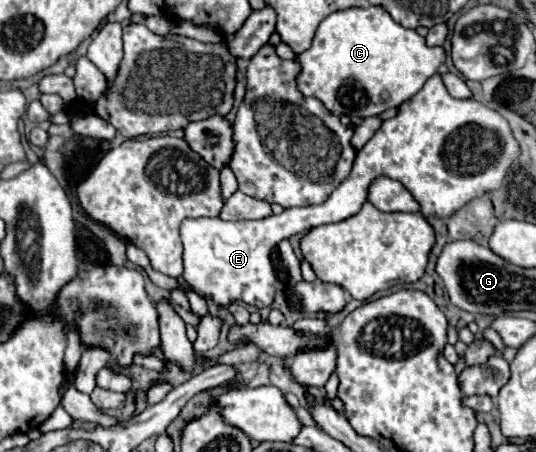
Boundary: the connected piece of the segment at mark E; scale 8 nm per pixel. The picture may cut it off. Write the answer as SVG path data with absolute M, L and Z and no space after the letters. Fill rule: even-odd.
M440 74L426 80L422 90L410 100L404 100L396 110L396 116L384 120L368 144L356 154L350 176L326 202L308 208L288 208L278 216L272 214L262 220L224 222L220 218L186 218L180 226L186 284L224 306L232 300L258 308L270 306L276 288L270 250L284 238L354 216L364 204L370 182L380 174L402 182L420 204L418 212L424 218L446 218L470 200L498 190L508 168L520 156L520 144L512 136L508 122L476 100L452 98ZM446 158L452 158L452 170Z

